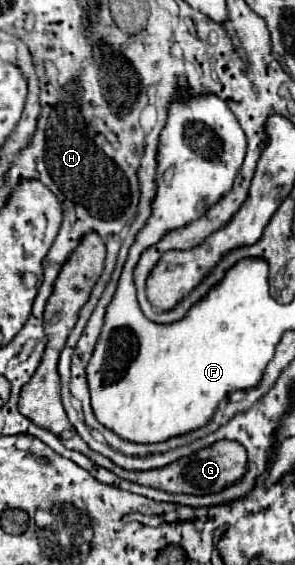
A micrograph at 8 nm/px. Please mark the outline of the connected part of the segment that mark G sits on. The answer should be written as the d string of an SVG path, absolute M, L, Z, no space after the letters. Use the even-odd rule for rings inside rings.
M76 433L74 439L64 441L64 445L68 449L84 453L94 463L102 465L108 471L114 471L122 479L128 479L128 481L134 481L134 483L140 483L140 485L148 485L148 487L154 487L154 489L162 489L162 491L170 489L170 493L190 493L190 495L206 495L206 493L222 491L226 485L232 485L234 481L238 481L242 477L242 473L246 473L246 461L248 461L246 449L218 449L218 445L210 445L210 447L204 447L204 449L196 451L194 455L188 455L188 457L182 457L182 459L170 463L170 473L166 473L166 469L162 469L162 467L160 469L150 469L150 471L128 471L128 469L122 469L122 467L114 465L108 457L92 451L82 441L82 437L78 433Z

